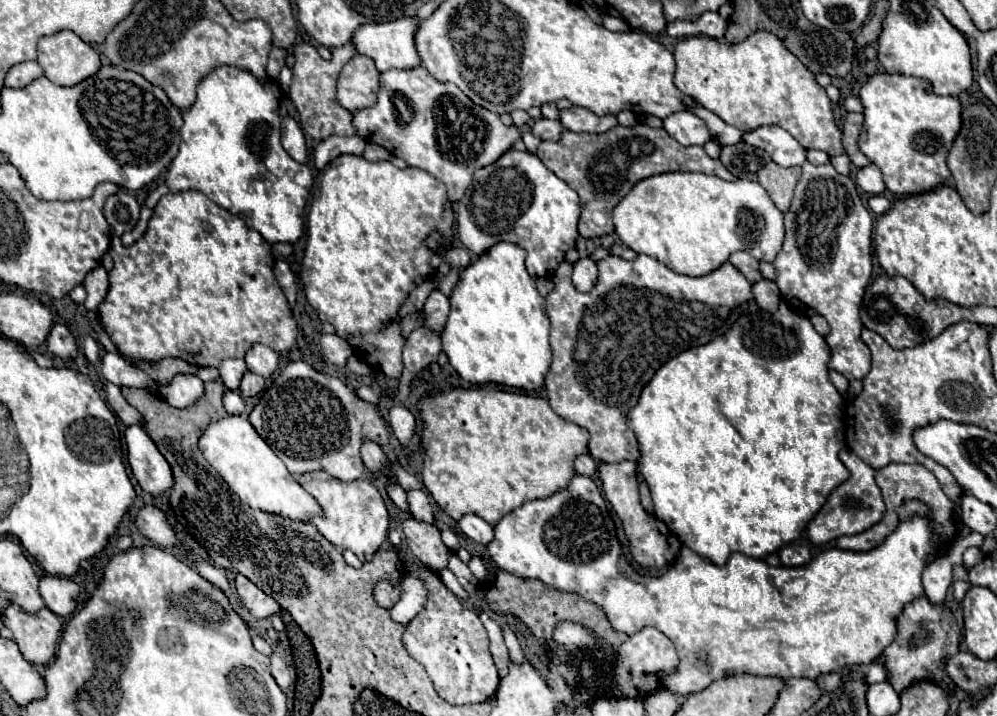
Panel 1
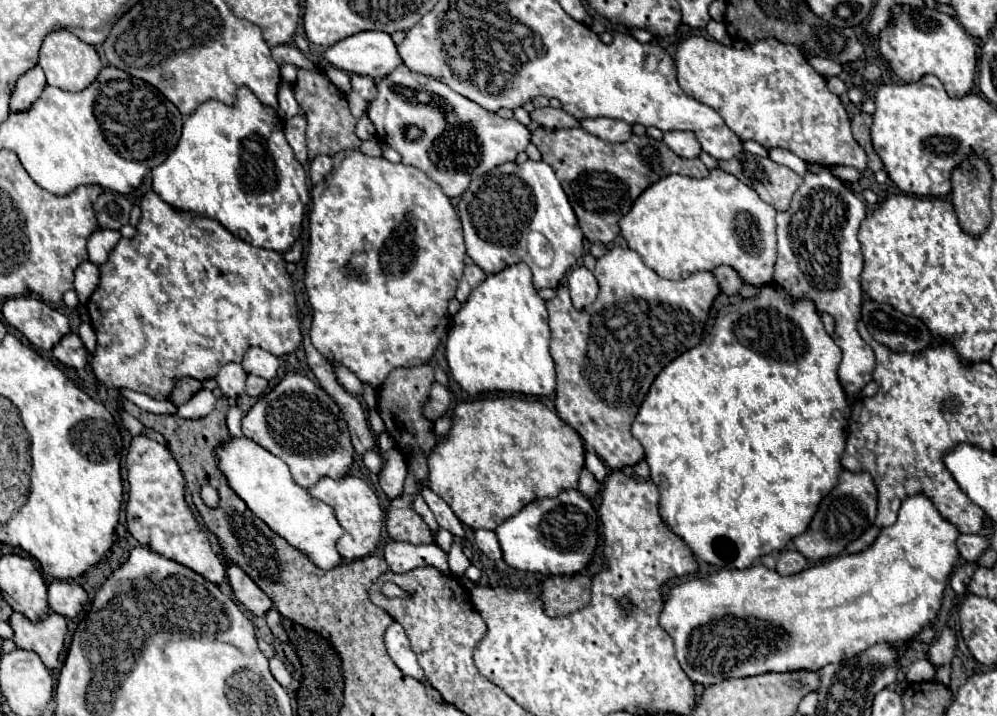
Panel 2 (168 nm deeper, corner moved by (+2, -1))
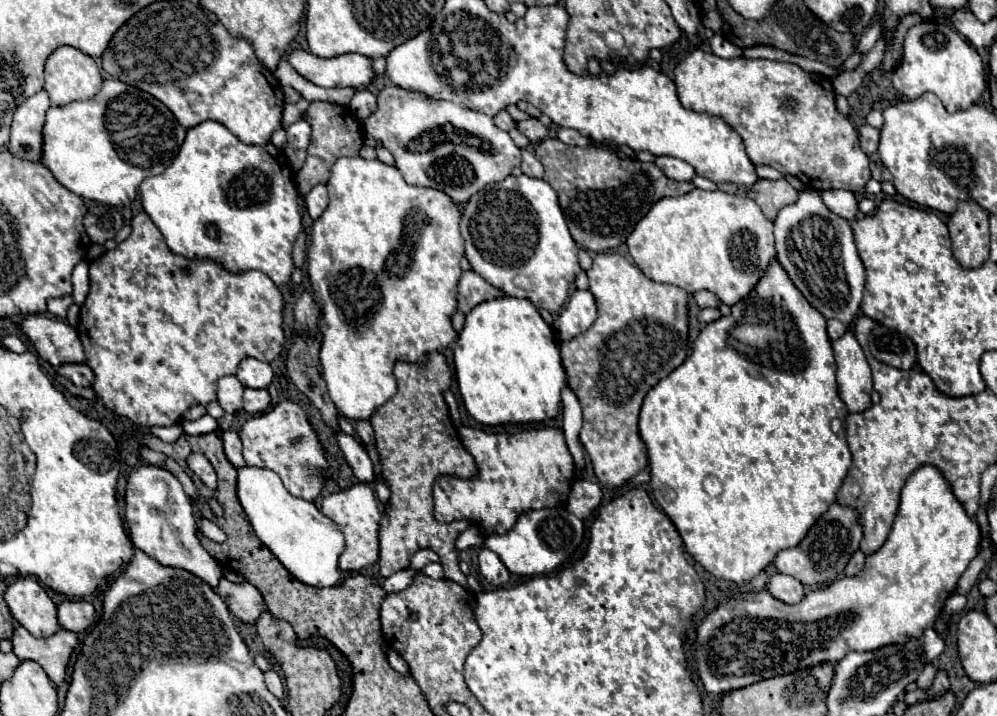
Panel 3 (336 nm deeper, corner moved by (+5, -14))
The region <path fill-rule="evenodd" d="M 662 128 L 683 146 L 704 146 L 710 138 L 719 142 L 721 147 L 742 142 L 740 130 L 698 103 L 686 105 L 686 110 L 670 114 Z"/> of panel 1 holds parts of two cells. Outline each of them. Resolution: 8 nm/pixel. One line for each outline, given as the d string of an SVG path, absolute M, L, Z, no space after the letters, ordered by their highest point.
M698 103L686 105L686 110L696 114L699 118L705 121L710 130L710 138L719 142L722 146L738 144L742 142L742 133L735 126L730 126L714 112L707 110L704 106Z
M687 110L670 114L662 128L683 146L704 146L710 140L710 130L705 121Z

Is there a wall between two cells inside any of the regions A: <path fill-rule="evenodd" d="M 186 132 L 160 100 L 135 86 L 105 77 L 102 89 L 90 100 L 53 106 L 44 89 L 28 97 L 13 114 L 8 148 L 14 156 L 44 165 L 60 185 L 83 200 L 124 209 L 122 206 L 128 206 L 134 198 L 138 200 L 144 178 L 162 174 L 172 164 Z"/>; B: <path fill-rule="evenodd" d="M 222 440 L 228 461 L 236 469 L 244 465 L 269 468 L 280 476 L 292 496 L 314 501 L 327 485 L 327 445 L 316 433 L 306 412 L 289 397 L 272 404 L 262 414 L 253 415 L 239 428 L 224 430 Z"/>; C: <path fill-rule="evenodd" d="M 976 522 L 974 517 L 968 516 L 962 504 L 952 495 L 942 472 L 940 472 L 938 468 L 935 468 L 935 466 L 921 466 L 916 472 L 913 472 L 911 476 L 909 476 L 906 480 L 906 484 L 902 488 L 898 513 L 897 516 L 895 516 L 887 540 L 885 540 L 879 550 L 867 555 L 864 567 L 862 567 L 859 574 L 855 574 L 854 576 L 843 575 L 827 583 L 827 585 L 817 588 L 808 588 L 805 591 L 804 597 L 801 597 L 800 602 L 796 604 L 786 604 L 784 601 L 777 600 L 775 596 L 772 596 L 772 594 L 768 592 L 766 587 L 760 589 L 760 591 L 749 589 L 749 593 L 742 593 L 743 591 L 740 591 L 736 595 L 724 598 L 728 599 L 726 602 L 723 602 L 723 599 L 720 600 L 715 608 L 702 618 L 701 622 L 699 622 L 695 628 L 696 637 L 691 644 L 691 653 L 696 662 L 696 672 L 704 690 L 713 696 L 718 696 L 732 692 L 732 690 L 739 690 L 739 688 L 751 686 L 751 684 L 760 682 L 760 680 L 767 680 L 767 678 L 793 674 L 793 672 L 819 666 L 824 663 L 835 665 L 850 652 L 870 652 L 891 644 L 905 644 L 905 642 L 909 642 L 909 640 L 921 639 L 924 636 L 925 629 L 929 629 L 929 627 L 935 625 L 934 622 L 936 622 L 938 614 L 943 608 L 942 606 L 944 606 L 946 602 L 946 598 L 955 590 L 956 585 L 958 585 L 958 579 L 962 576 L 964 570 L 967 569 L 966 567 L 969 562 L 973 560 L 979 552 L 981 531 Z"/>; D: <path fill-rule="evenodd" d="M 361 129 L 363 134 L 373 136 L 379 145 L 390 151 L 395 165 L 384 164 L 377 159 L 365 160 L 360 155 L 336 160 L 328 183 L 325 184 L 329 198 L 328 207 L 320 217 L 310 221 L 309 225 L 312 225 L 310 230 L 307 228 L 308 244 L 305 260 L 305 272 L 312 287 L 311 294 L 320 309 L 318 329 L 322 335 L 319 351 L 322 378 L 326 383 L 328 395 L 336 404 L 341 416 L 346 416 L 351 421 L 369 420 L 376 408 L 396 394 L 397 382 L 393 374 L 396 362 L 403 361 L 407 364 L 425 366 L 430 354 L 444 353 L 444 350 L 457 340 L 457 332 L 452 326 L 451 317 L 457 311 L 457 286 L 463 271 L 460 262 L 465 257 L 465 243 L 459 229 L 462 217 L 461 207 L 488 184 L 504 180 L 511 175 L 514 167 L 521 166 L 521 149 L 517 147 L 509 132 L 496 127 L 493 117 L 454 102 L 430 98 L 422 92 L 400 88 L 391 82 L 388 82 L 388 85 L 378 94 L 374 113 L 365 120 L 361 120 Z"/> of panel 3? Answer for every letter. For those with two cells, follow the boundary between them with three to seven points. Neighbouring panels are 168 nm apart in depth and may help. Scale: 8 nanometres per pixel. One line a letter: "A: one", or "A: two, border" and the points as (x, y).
A: two, border (50, 104), (45, 112), (41, 129), (41, 162)
B: two, border (238, 428), (239, 440), (242, 444), (242, 457), (246, 464)
C: one
D: two, border (395, 164), (395, 167), (407, 183), (439, 189), (454, 203), (461, 206)

